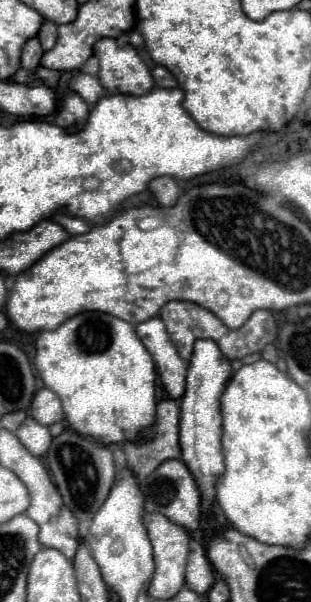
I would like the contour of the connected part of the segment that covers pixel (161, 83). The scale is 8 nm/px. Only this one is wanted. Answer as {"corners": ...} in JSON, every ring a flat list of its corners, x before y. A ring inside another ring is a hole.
{"corners":[[156,65,156,67,152,69,152,77,154,77,154,83,156,83,158,87,176,87,176,85,178,85,176,77,174,77,166,67,162,67,162,65]]}

